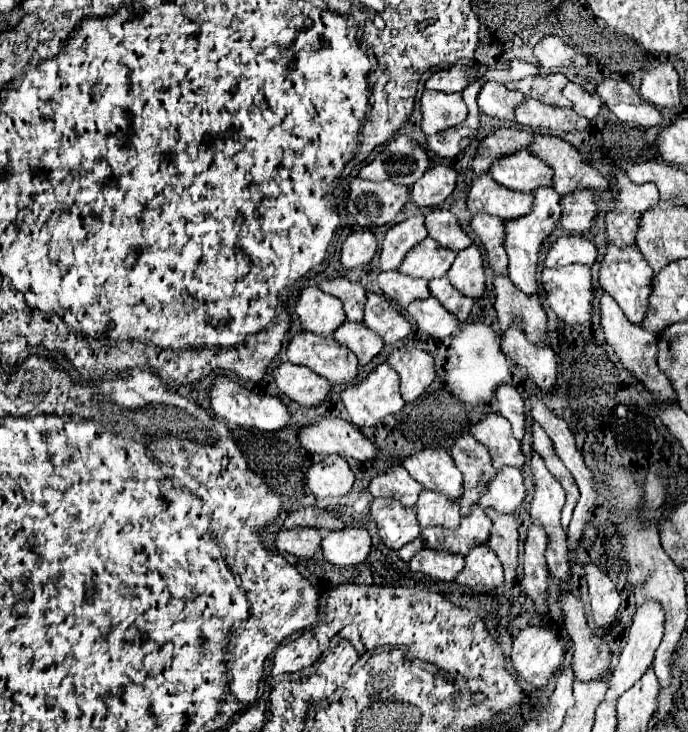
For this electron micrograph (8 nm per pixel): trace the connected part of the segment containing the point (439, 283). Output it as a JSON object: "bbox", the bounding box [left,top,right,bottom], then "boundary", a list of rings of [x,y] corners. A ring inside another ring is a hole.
{"bbox":[430,276,474,322],"boundary":[[[446,276],[432,280],[432,282],[430,282],[430,292],[432,292],[432,296],[436,296],[436,298],[442,302],[442,306],[444,306],[448,312],[456,314],[460,322],[464,322],[464,320],[468,318],[468,314],[470,314],[470,310],[472,310],[472,306],[474,306],[474,298],[468,298],[468,296],[464,296],[462,292],[458,292],[458,290],[450,284],[450,280],[448,280]]]}

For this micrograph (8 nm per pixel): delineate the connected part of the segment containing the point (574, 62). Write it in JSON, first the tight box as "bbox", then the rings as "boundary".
{"bbox":[534,36,588,70],"boundary":[[[548,36],[544,38],[536,48],[534,54],[540,62],[540,66],[544,70],[558,70],[558,68],[566,68],[566,66],[576,66],[582,68],[588,64],[588,58],[578,54],[574,48],[566,46],[560,38],[556,36]]]}

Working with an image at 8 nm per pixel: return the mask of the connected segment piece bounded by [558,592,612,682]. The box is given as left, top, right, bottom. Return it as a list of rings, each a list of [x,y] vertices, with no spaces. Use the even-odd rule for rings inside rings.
[[[562,592],[560,606],[564,610],[564,630],[574,644],[572,668],[578,680],[600,680],[610,678],[612,652],[604,638],[592,634],[584,618],[582,602],[572,592]]]

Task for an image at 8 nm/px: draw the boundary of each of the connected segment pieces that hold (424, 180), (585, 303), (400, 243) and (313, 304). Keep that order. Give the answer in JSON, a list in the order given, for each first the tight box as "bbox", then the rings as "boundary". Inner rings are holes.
[{"bbox":[412,164,458,208],"boundary":[[[438,164],[412,186],[412,202],[420,208],[442,204],[456,188],[458,172],[452,166]]]},{"bbox":[542,264,594,324],"boundary":[[[584,264],[546,268],[542,284],[556,316],[568,324],[584,324],[594,312],[592,272]]]},{"bbox":[380,216,428,270],"boundary":[[[424,216],[408,218],[396,226],[392,226],[382,242],[380,252],[380,268],[382,270],[398,270],[404,256],[418,246],[428,236],[428,230],[424,226]]]},{"bbox":[296,286,346,336],"boundary":[[[310,286],[300,294],[296,314],[300,316],[304,330],[322,336],[334,334],[334,330],[346,322],[342,302],[316,286]]]}]

